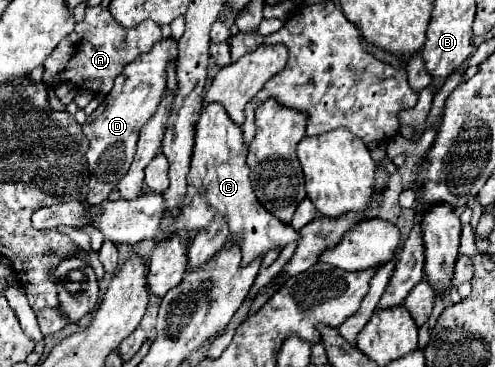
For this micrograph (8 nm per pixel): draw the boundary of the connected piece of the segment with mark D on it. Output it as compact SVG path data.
M163 39L153 47L153 51L139 55L121 75L117 75L115 85L107 99L87 117L83 125L83 133L89 139L89 151L87 151L87 163L90 172L89 193L87 203L99 205L107 199L107 195L117 187L117 183L125 177L129 171L129 165L135 155L137 137L143 127L153 115L155 109L165 93L165 63L173 59L177 61L177 41L175 39Z

